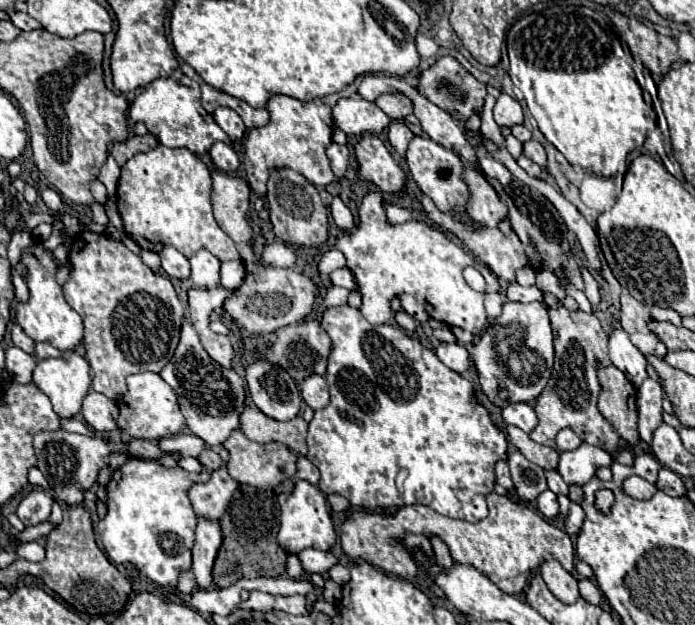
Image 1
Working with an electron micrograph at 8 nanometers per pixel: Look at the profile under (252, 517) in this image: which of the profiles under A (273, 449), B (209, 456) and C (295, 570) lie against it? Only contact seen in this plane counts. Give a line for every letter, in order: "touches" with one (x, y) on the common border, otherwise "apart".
A: touches (256, 487)
B: apart
C: touches (285, 565)

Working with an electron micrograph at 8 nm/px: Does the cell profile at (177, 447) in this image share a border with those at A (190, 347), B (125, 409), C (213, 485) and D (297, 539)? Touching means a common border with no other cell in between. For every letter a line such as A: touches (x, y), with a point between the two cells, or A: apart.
A: touches (200, 438)
B: touches (169, 436)
C: apart
D: apart

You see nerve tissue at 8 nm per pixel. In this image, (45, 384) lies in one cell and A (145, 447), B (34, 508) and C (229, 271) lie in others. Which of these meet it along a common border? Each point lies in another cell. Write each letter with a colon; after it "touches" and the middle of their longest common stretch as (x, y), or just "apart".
A: apart
B: apart
C: apart

